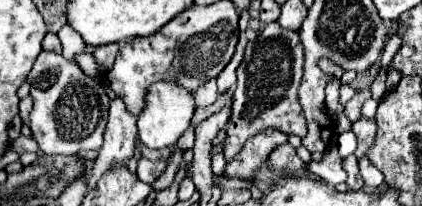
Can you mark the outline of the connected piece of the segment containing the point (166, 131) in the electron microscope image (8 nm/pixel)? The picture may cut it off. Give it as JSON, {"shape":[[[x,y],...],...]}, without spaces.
{"shape":[[[156,82],[150,86],[148,96],[146,96],[146,108],[138,116],[138,138],[148,146],[148,148],[170,148],[178,142],[180,134],[190,126],[192,114],[194,114],[194,98],[188,90],[174,82]]]}

